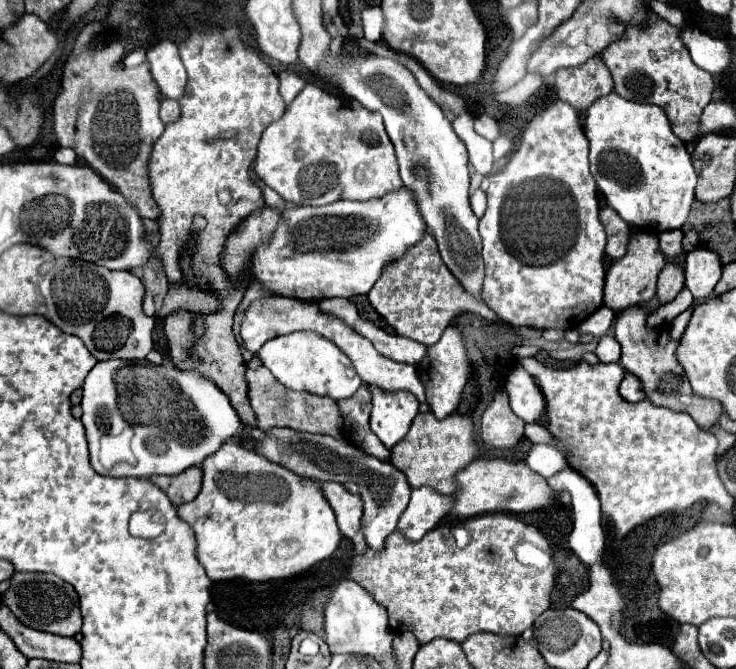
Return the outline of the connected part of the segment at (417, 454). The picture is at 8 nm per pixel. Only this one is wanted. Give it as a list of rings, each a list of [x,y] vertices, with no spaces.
[[[431,412],[419,414],[405,440],[401,444],[395,444],[391,450],[391,464],[401,470],[411,488],[421,488],[421,486],[431,486],[439,494],[453,494],[453,476],[465,468],[465,464],[471,464],[477,458],[477,440],[473,434],[473,422],[467,416],[461,414],[451,414],[443,420],[437,420]]]

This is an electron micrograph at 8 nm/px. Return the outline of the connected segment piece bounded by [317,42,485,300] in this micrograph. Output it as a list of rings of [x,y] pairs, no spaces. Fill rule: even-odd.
[[[333,42],[329,44],[317,74],[337,86],[343,94],[355,98],[367,110],[375,110],[383,116],[387,134],[397,152],[403,186],[415,194],[427,230],[439,244],[445,266],[465,292],[471,292],[481,300],[481,280],[485,274],[481,236],[477,232],[479,218],[469,206],[469,154],[465,144],[461,144],[461,138],[453,132],[443,110],[419,88],[405,66],[381,56],[351,56],[343,50],[343,42],[339,46],[341,48],[337,50]]]

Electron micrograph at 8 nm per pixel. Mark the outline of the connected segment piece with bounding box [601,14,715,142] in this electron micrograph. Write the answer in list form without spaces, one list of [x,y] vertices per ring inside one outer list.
[[[653,14],[653,24],[645,28],[629,28],[621,40],[609,44],[601,52],[605,66],[609,68],[615,92],[633,102],[657,104],[667,112],[673,132],[683,142],[693,142],[699,138],[699,118],[703,108],[711,102],[711,92],[715,80],[709,72],[697,68],[689,56],[685,44],[681,44],[681,30],[659,14]]]

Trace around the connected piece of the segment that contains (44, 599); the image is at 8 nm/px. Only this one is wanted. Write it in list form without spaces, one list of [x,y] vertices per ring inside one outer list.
[[[17,572],[11,576],[11,588],[1,596],[1,602],[9,606],[15,618],[35,630],[57,634],[57,636],[75,636],[81,630],[81,612],[79,598],[71,584],[61,580],[55,574],[41,572]]]

